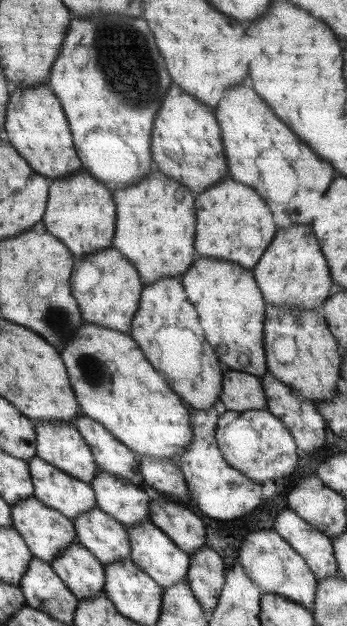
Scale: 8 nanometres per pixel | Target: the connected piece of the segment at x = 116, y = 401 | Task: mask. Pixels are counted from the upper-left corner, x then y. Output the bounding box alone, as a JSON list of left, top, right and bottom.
[59,322,192,461]

